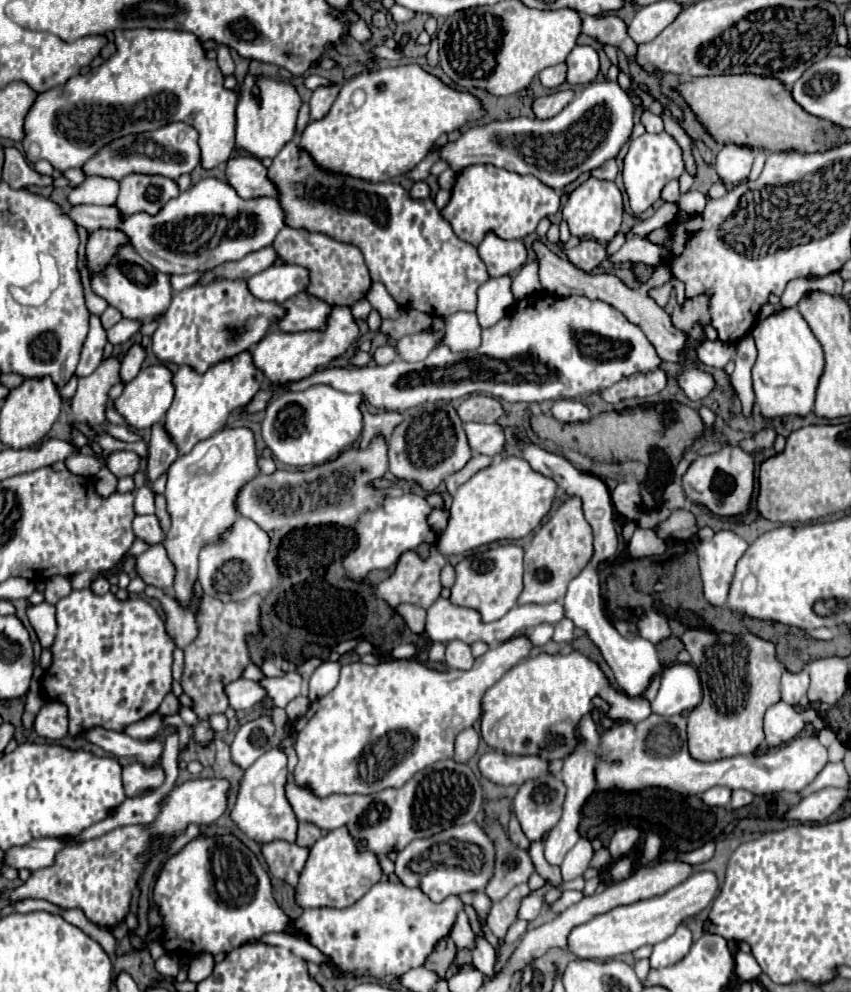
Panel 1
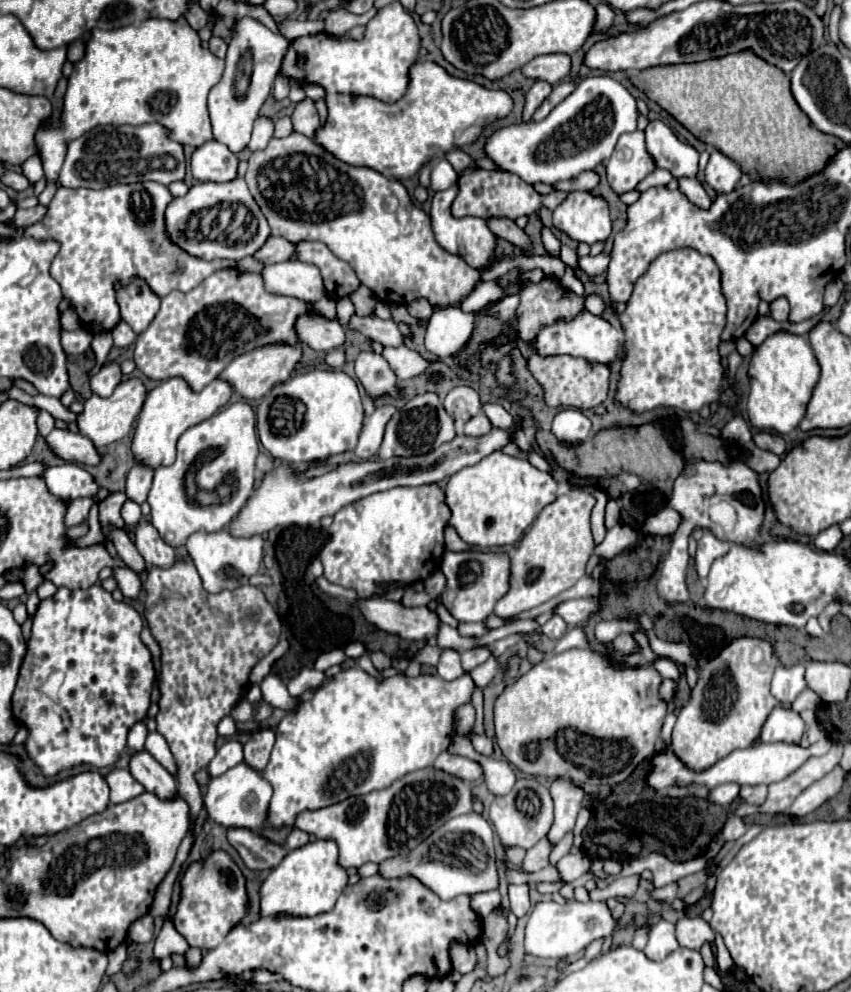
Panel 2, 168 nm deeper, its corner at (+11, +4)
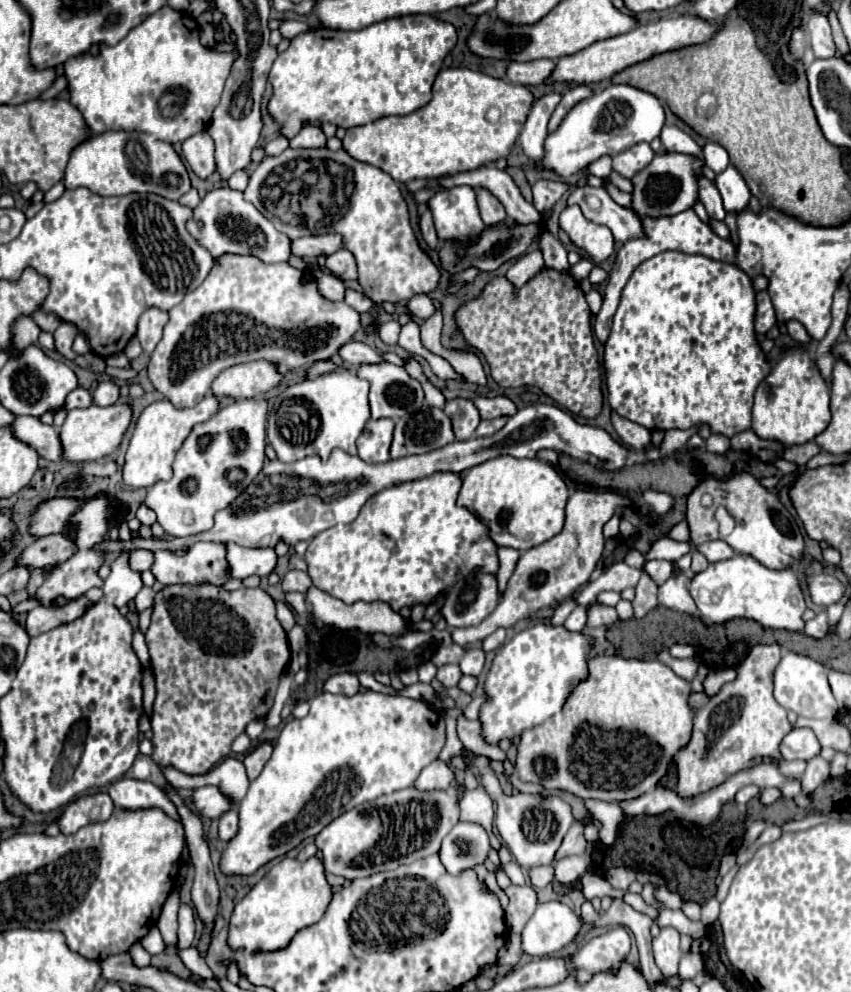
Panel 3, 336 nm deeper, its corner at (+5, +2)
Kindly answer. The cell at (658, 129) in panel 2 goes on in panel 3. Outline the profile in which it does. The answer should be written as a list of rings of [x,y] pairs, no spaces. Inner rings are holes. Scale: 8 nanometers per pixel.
[[[699,177],[699,199],[705,205],[711,219],[717,219],[717,221],[725,219],[727,213],[723,209],[721,195],[719,195],[717,187],[713,187],[713,183],[709,179],[705,179],[705,177]]]

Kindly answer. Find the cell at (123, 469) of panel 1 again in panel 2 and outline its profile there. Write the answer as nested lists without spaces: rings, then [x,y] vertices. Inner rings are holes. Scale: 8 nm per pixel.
[[[53,429],[45,439],[47,439],[49,449],[65,461],[79,461],[83,465],[99,465],[101,463],[101,451],[85,435]]]

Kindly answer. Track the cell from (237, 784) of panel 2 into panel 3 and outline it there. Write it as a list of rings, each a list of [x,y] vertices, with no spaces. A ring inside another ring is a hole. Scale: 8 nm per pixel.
[[[211,785],[199,787],[193,791],[193,805],[199,815],[211,817],[211,819],[217,819],[219,815],[223,815],[233,807],[231,801],[217,787],[211,787]]]

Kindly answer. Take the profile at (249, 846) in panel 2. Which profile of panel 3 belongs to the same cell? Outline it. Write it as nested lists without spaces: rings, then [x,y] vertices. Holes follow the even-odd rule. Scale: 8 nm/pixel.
[[[231,807],[219,817],[219,839],[229,841],[237,833],[237,807]]]

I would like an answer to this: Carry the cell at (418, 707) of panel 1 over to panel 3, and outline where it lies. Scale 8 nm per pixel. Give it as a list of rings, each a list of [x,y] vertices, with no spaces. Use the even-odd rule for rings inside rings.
[[[361,691],[361,693],[357,693],[355,697],[331,695],[331,693],[321,693],[321,695],[313,697],[313,699],[309,701],[309,713],[307,713],[307,717],[303,717],[303,719],[293,719],[293,721],[289,721],[289,723],[283,727],[279,739],[277,739],[275,745],[273,745],[273,755],[271,755],[271,759],[265,763],[261,775],[259,775],[255,781],[251,781],[247,795],[241,799],[241,803],[239,803],[239,827],[237,827],[237,833],[235,833],[233,839],[229,839],[229,841],[225,843],[225,847],[223,847],[223,851],[221,851],[221,859],[219,859],[219,869],[221,869],[221,873],[223,873],[223,875],[253,875],[259,867],[263,867],[263,865],[269,863],[271,859],[281,857],[281,855],[285,855],[287,851],[295,849],[295,847],[297,847],[299,843],[303,843],[305,839],[315,837],[323,827],[327,827],[327,823],[331,823],[335,817],[343,815],[345,811],[349,811],[349,809],[353,809],[353,807],[357,807],[357,805],[361,805],[361,803],[365,803],[365,801],[373,801],[373,799],[381,797],[383,793],[385,793],[385,795],[391,795],[391,793],[395,793],[395,791],[401,791],[401,789],[411,787],[411,785],[415,783],[417,775],[421,773],[421,769],[427,767],[431,761],[437,759],[437,755],[439,755],[439,751],[443,749],[443,745],[445,745],[445,719],[443,719],[441,713],[431,711],[431,709],[425,705],[425,701],[409,699],[409,697],[405,697],[405,695],[395,695],[395,697],[393,697],[393,695],[375,693],[375,691]]]

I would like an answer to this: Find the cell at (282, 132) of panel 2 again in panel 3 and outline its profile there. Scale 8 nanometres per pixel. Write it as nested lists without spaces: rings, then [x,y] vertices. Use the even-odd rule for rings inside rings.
[[[279,135],[279,137],[275,137],[273,141],[269,141],[263,149],[265,149],[265,155],[281,155],[287,147],[289,147],[289,141]]]

